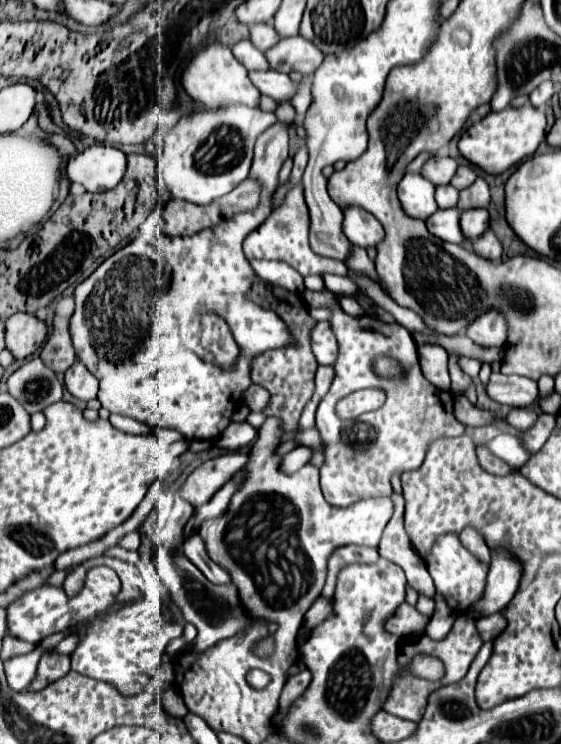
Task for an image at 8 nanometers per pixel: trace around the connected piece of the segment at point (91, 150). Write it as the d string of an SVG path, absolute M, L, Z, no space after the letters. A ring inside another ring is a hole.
M96 144L70 158L66 174L72 182L80 182L88 192L104 192L116 188L126 172L126 154L118 148Z

